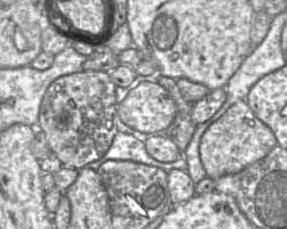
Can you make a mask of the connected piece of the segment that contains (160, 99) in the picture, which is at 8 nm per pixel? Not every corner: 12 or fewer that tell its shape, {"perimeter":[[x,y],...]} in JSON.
{"perimeter":[[153,78],[119,97],[120,120],[144,133],[162,131],[177,113]]}

